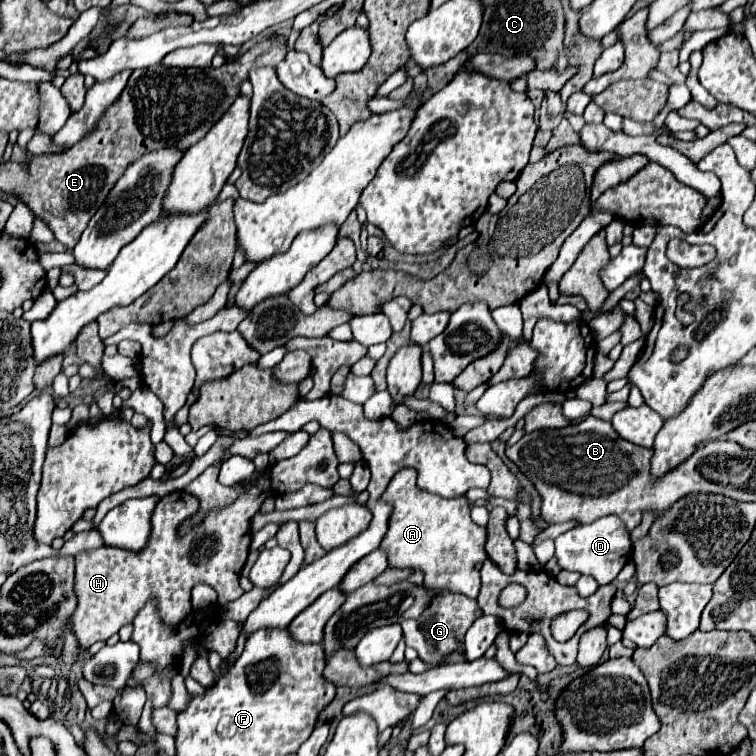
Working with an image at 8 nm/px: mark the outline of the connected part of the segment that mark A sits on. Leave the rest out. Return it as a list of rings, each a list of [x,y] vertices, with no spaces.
[[[415,468],[399,470],[395,480],[391,480],[383,492],[383,498],[393,506],[389,530],[379,546],[389,554],[389,566],[421,570],[425,574],[427,590],[453,590],[467,594],[469,598],[477,598],[481,590],[481,578],[475,566],[487,558],[487,530],[479,528],[471,520],[469,500],[465,496],[447,500],[421,490],[417,486]]]

